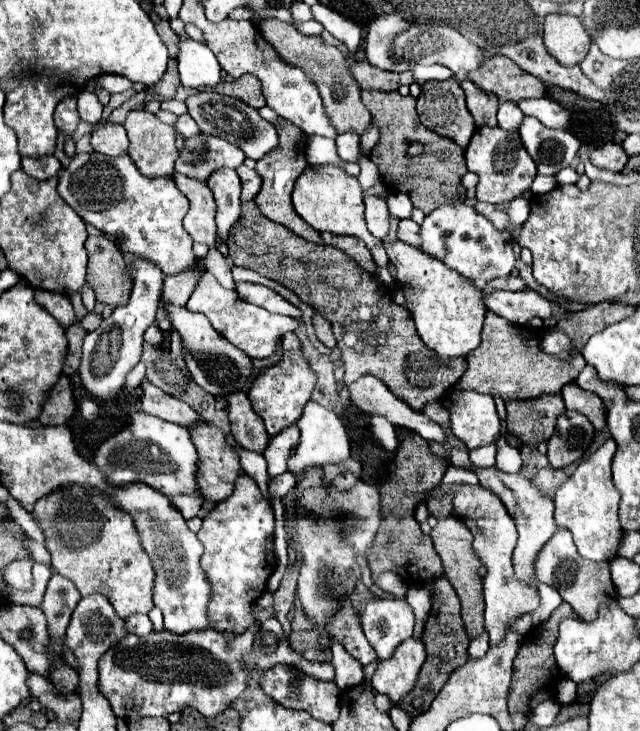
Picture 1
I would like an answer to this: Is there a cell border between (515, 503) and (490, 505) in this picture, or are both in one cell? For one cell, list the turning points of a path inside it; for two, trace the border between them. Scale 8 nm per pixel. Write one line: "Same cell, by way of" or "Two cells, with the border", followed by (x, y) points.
Two cells, with the border (479, 483), (482, 487), (488, 488), (499, 496), (507, 512), (515, 521), (518, 540), (512, 555), (512, 567), (514, 577), (523, 583)

